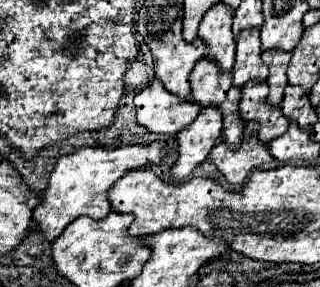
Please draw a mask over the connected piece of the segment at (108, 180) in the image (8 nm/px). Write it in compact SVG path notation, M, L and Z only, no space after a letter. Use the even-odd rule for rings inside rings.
M153 142L147 146L119 146L119 148L79 148L73 154L65 154L57 158L55 168L49 176L49 184L43 190L39 206L33 210L33 222L45 240L53 242L75 218L89 216L93 220L101 220L111 212L107 190L113 186L121 174L127 170L141 168L145 164L159 164L163 156L163 142Z

